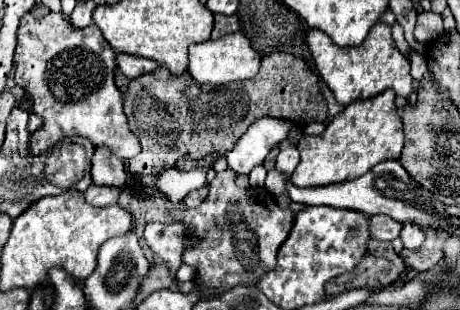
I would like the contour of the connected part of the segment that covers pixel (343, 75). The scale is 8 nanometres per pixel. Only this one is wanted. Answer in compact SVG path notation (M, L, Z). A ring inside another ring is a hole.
M376 22L364 44L360 46L344 46L344 48L336 46L322 30L316 28L310 28L306 32L306 44L312 52L312 58L316 62L322 80L326 82L326 86L332 90L332 94L342 106L348 106L356 100L374 98L376 94L388 88L394 88L396 94L400 96L408 96L412 92L410 62L394 44L390 26L384 22Z

